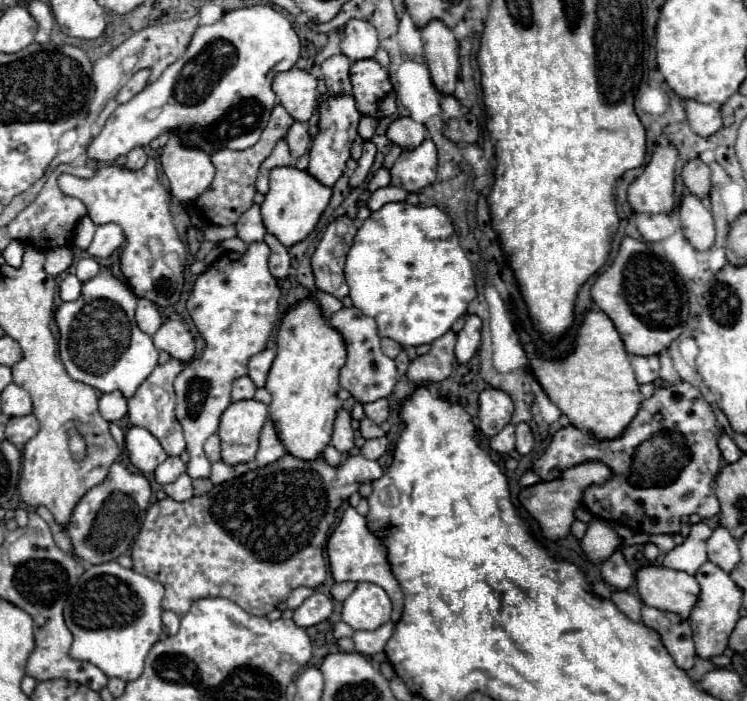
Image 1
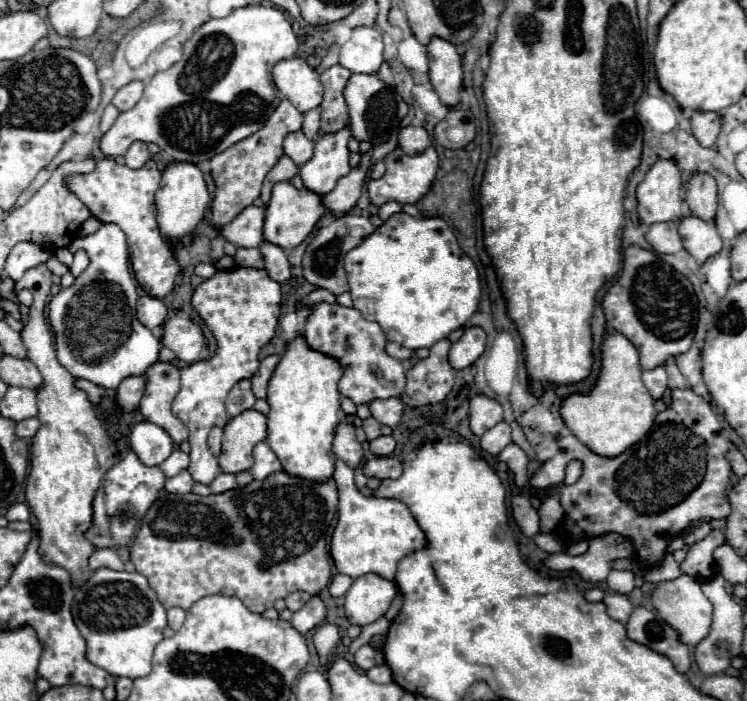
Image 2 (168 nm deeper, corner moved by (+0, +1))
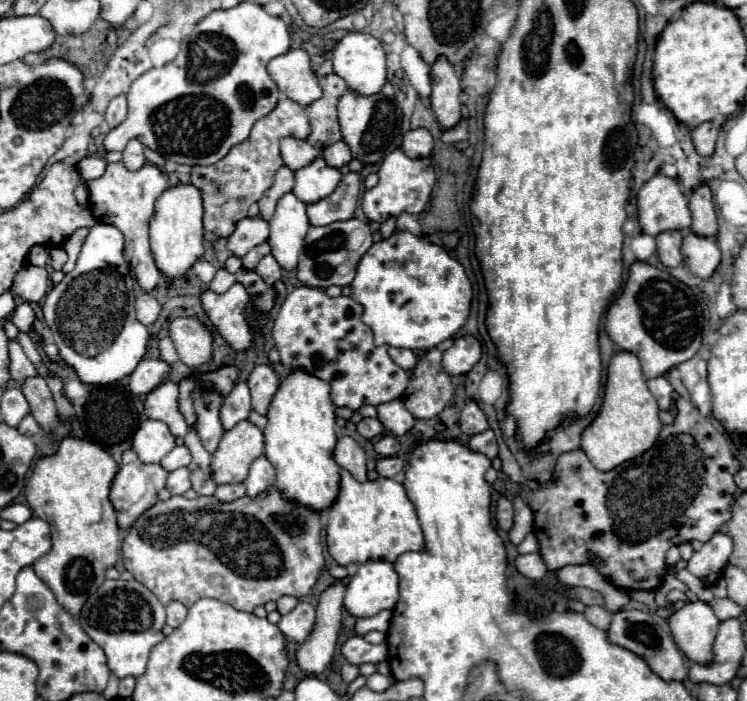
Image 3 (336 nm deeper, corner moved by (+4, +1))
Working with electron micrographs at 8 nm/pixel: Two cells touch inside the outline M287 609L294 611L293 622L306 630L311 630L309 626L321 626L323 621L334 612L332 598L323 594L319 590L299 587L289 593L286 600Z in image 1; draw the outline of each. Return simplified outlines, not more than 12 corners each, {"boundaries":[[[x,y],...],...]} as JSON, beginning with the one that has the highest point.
{"boundaries":[[[295,588],[286,600],[287,609],[294,611],[309,598],[314,589]],[[314,590],[293,613],[306,630],[334,612],[332,598]]]}

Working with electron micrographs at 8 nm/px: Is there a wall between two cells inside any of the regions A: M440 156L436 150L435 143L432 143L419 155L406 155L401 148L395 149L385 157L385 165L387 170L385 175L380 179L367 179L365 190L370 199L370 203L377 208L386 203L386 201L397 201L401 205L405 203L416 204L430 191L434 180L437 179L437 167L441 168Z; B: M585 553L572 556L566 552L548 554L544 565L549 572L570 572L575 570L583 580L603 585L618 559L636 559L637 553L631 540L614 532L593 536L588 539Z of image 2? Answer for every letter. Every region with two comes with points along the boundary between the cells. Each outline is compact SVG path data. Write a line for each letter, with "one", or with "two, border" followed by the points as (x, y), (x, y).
A: one
B: one

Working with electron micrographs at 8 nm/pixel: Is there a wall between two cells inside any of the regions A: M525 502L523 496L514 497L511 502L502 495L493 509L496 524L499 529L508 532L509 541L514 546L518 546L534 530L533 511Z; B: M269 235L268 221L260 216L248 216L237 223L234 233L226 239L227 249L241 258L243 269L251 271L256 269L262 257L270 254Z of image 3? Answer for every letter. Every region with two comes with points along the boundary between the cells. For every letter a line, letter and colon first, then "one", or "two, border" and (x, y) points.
A: two, border (512, 502), (513, 521), (508, 531)
B: two, border (267, 242), (262, 242), (251, 248), (242, 258)

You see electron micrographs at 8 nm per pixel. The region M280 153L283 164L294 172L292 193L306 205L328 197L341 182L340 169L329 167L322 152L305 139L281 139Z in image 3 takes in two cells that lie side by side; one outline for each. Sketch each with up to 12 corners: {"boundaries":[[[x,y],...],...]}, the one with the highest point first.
{"boundaries":[[[281,139],[283,164],[293,172],[322,152],[307,140]],[[322,156],[294,172],[292,193],[306,205],[335,191],[342,174]]]}

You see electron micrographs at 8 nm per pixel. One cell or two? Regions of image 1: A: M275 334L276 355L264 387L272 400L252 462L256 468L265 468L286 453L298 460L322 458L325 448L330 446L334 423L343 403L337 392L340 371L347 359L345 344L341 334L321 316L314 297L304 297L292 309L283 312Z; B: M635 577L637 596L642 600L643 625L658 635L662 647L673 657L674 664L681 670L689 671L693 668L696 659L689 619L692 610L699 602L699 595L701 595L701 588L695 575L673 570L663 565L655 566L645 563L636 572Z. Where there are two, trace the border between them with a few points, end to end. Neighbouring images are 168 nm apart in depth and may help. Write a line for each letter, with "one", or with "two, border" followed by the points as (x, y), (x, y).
A: two, border (268, 419), (276, 435), (286, 452)
B: two, border (642, 605), (646, 604), (662, 611), (676, 613), (688, 621)

